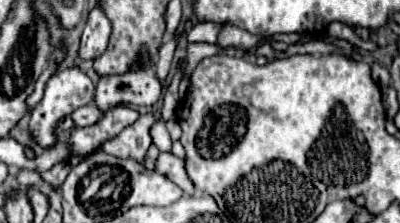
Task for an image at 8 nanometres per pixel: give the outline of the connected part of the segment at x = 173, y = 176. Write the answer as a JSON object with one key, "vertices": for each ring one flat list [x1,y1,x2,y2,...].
{"vertices":[[170,152,166,154,160,154,158,160,156,160,156,172,164,174,166,178,170,178,174,184,178,184,186,194,194,194,196,188,194,184,190,182,188,174,186,174,186,168,184,168,184,162,176,156,172,156]]}

